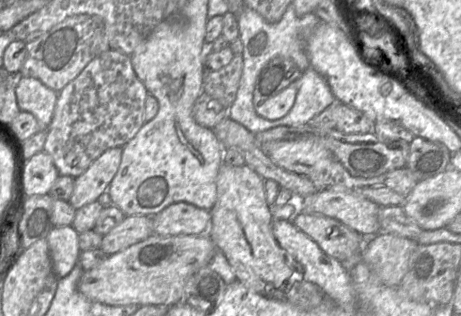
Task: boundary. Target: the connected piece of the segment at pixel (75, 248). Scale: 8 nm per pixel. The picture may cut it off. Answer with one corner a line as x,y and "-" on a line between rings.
72,226
54,227
46,238
54,272
63,278
79,260
79,233

